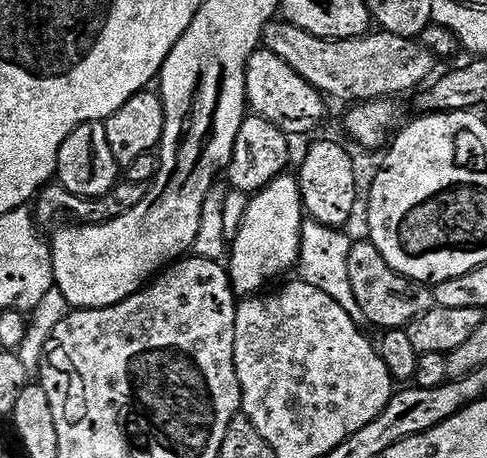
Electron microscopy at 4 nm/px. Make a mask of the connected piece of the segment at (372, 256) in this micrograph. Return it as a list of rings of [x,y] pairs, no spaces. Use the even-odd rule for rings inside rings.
[[[357,239],[350,250],[350,290],[354,290],[354,298],[358,301],[358,310],[370,318],[372,328],[387,330],[390,328],[407,329],[414,318],[422,318],[434,306],[432,288],[427,284],[419,284],[417,280],[406,278],[382,258],[382,254],[371,239]]]

